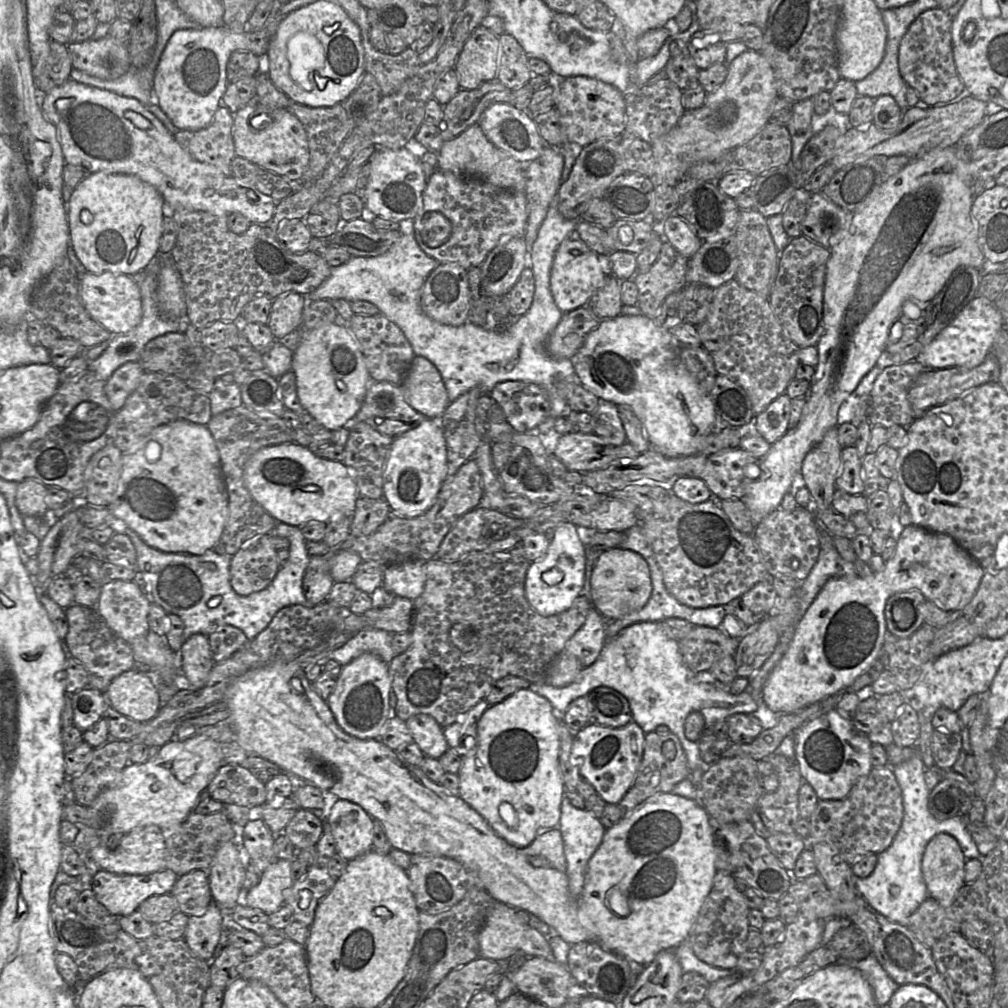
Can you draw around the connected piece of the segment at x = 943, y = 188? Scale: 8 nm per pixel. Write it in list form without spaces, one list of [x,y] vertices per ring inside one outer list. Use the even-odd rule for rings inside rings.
[[[956,146],[933,149],[912,158],[901,171],[888,177],[864,206],[848,216],[843,228],[831,237],[823,298],[824,330],[816,345],[819,361],[806,404],[798,425],[771,444],[768,453],[759,458],[761,476],[749,483],[740,499],[755,526],[779,508],[784,495],[795,488],[805,456],[822,441],[829,429],[838,426],[838,411],[842,403],[878,360],[886,355],[889,330],[902,314],[903,303],[908,299],[928,300],[930,303],[960,266],[982,269],[985,257],[979,247],[977,225],[971,215],[975,198],[971,190],[972,180],[966,164],[956,154]]]

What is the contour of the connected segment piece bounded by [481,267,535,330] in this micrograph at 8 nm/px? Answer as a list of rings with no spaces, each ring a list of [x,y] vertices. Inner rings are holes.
[[[525,267],[511,290],[502,296],[486,295],[487,316],[483,328],[509,329],[518,316],[530,307],[534,295],[534,276],[530,267]]]

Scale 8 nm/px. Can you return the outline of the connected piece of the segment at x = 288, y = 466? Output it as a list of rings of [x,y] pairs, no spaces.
[[[296,442],[258,450],[246,463],[243,480],[254,500],[277,522],[293,526],[352,517],[360,497],[350,468],[342,462],[320,458],[315,451]]]

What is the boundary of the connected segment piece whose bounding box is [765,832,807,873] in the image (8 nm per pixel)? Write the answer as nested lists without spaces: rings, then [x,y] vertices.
[[[770,832],[765,840],[774,856],[790,873],[799,855],[807,848],[806,840],[800,838],[795,832],[791,834]]]

